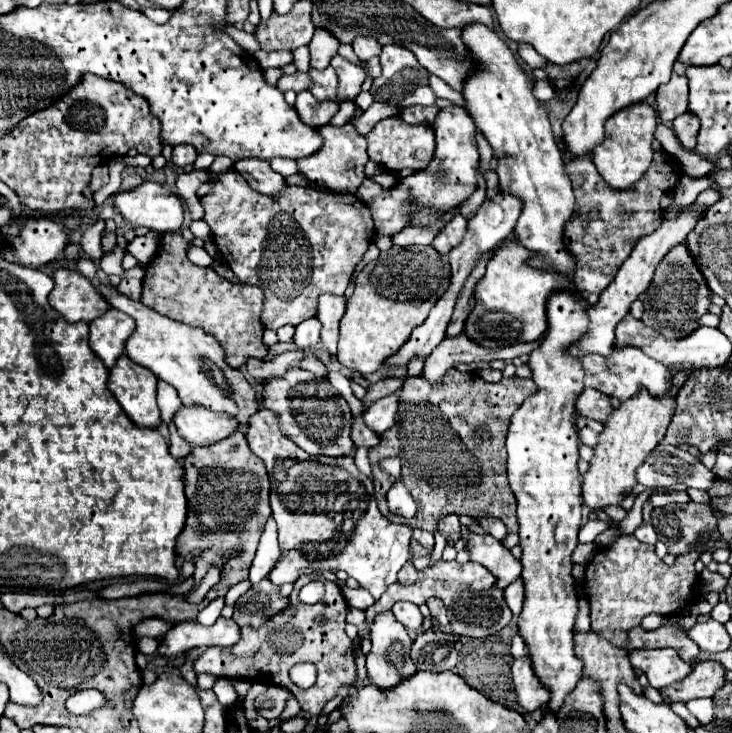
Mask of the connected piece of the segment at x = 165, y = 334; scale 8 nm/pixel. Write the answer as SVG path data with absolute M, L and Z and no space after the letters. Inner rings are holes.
M102 286L100 294L106 296L108 304L136 320L136 330L126 342L126 356L138 362L140 366L152 370L158 380L164 380L174 386L182 402L200 402L210 410L224 412L236 418L238 424L248 424L252 414L262 408L262 398L256 394L254 386L244 378L240 370L228 366L228 362L224 360L224 350L210 334L200 328L192 328L188 324L162 316L156 310L144 306L142 302L126 298L114 288Z

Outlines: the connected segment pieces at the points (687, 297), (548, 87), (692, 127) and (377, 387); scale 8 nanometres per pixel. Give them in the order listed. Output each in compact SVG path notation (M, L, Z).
M678 244L662 258L660 266L656 268L652 284L646 290L642 322L652 326L654 330L658 330L666 338L688 336L692 330L698 328L698 318L702 314L706 314L706 310L710 306L708 294L710 294L710 290L706 286L706 280L698 272L686 246Z
M538 80L536 82L536 90L534 90L534 96L542 102L548 102L554 98L554 86L548 82L548 80Z
M684 112L680 118L676 118L672 122L674 126L674 132L682 144L682 148L686 150L694 150L696 148L696 136L698 136L698 128L700 128L700 122L694 114L690 112Z
M386 378L386 380L380 380L376 384L372 384L366 392L366 398L364 398L364 408L368 408L372 402L376 402L378 398L384 398L384 396L390 396L394 394L398 388L402 386L402 380L398 378Z

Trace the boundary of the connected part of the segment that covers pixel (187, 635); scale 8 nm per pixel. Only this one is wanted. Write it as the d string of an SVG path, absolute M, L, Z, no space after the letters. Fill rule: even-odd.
M218 618L212 626L202 626L198 622L180 622L166 632L166 638L158 648L158 654L172 658L186 654L190 648L232 646L238 640L240 628L234 620Z

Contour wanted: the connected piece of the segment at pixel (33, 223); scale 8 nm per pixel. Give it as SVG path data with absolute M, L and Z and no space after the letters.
M28 218L22 222L20 236L12 240L12 250L24 266L38 268L62 256L68 242L68 234L58 222L48 218Z

